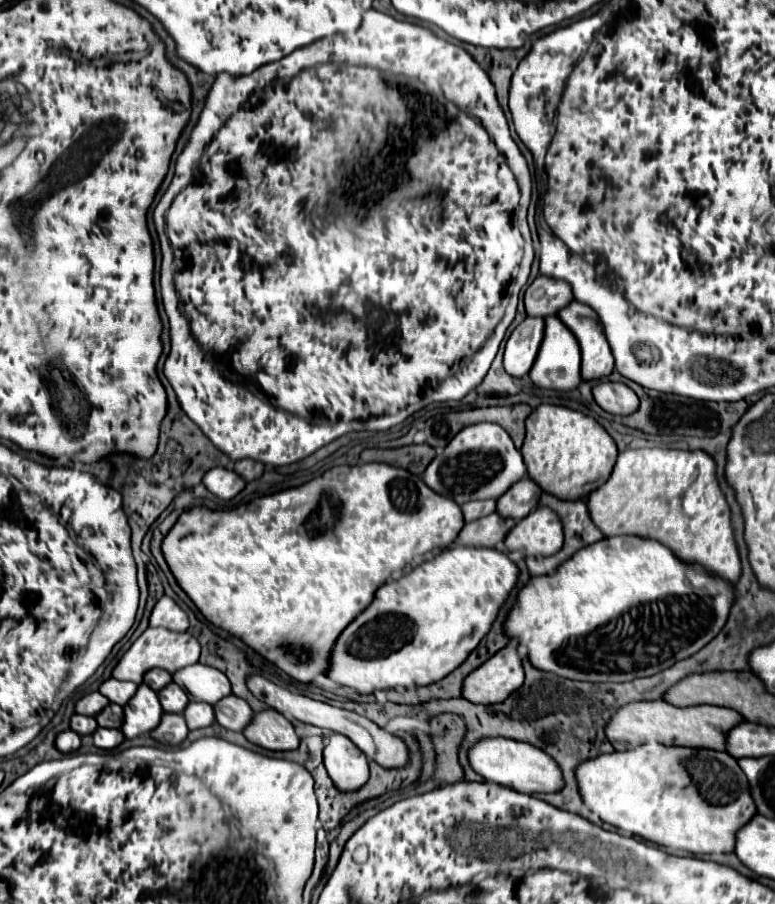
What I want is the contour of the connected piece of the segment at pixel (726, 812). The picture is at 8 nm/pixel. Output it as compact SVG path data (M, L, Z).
M659 743L639 745L629 751L615 751L593 761L583 761L577 767L577 781L583 801L601 821L619 827L631 835L639 835L655 845L689 851L695 855L733 853L735 835L747 821L757 815L749 783L737 759L725 751L665 747Z

